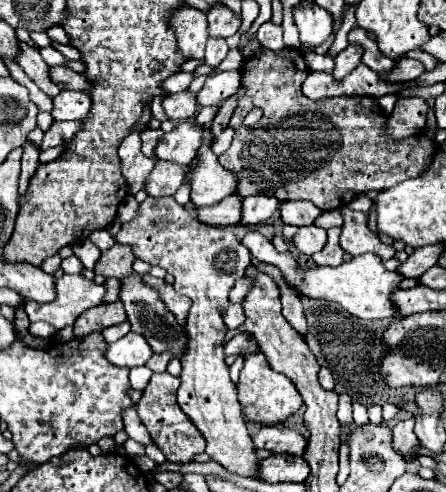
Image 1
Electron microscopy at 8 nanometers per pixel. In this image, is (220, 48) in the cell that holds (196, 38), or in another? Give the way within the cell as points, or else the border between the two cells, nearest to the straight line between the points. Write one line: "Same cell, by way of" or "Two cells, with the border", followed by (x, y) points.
Two cells, with the border (203, 59), (208, 39)

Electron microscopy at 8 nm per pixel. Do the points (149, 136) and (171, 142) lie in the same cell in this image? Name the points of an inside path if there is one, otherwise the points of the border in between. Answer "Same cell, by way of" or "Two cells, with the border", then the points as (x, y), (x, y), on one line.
Two cells, with the border (158, 160), (158, 156), (155, 152), (156, 145), (158, 144), (158, 141), (164, 136), (165, 133)

